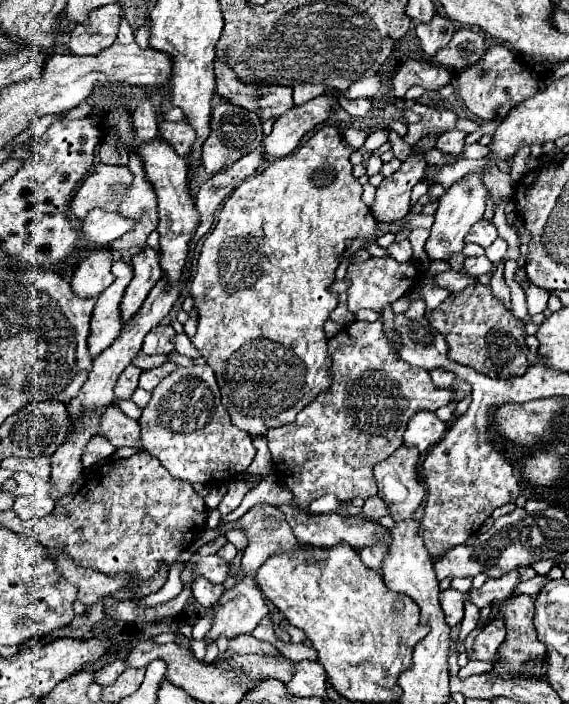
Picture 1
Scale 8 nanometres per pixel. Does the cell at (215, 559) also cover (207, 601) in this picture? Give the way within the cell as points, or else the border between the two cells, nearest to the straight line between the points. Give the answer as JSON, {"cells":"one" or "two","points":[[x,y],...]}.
{"cells":"two","points":[[194,578],[203,575],[207,580],[209,580],[210,583],[222,585]]}

